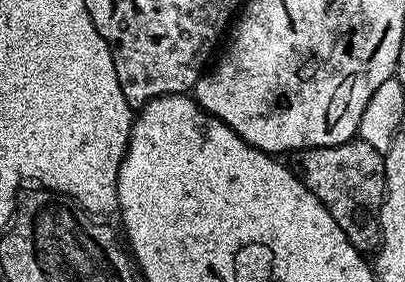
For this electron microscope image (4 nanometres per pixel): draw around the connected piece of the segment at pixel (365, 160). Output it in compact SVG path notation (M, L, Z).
M361 137L350 143L332 147L307 147L304 151L294 152L290 156L289 166L302 181L329 209L329 217L341 225L341 233L358 251L371 253L379 246L381 229L379 228L379 210L383 204L385 189L385 161L383 152L373 149Z

